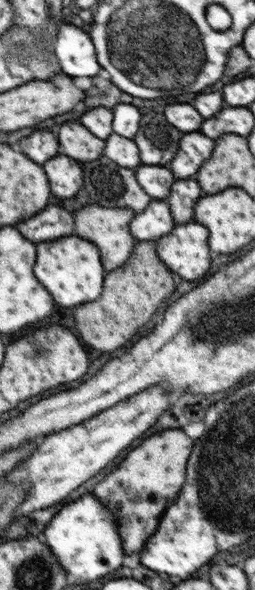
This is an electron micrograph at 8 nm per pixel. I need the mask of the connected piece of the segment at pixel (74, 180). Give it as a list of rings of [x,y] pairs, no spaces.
[[[56,156],[48,160],[42,168],[50,180],[50,188],[58,198],[72,198],[84,184],[84,171],[82,162],[70,160],[68,156]]]

